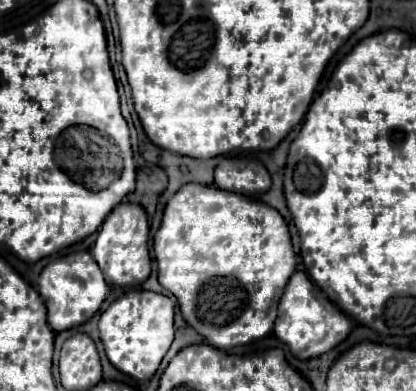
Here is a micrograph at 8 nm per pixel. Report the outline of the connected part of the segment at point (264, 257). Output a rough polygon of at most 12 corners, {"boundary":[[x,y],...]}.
{"boundary":[[170,198],[158,282],[224,352],[270,334],[296,270],[276,208]]}

